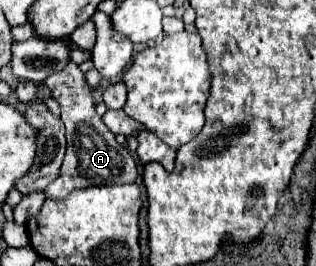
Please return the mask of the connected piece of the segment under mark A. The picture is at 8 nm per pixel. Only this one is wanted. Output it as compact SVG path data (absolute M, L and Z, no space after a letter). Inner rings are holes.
M67 62L61 72L51 74L45 80L53 98L61 106L61 120L67 128L67 152L61 166L59 178L45 188L47 198L67 198L73 190L89 188L89 186L121 186L135 182L137 164L127 148L123 148L109 128L103 124L101 116L95 112L95 104L91 98L91 86L85 82L85 74L79 70L75 62Z

